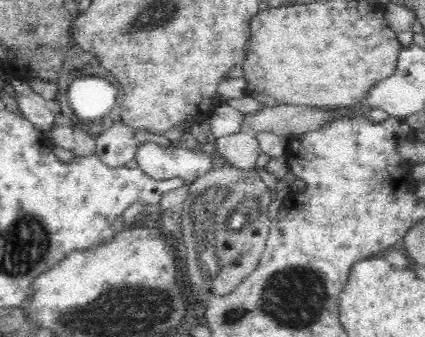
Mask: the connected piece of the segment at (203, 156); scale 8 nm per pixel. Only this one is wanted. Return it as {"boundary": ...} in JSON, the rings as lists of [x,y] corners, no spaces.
{"boundary":[[[153,142],[138,146],[135,159],[140,169],[156,180],[181,178],[191,182],[213,169],[211,156],[202,149],[192,150],[173,145],[164,147]]]}

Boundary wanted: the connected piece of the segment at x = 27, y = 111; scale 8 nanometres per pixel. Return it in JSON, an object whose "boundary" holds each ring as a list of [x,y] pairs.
{"boundary":[[[20,77],[12,78],[10,82],[12,89],[10,93],[14,95],[22,116],[27,118],[37,129],[46,134],[52,130],[54,122],[57,122],[57,114],[48,106],[44,98],[31,89],[28,79]]]}

